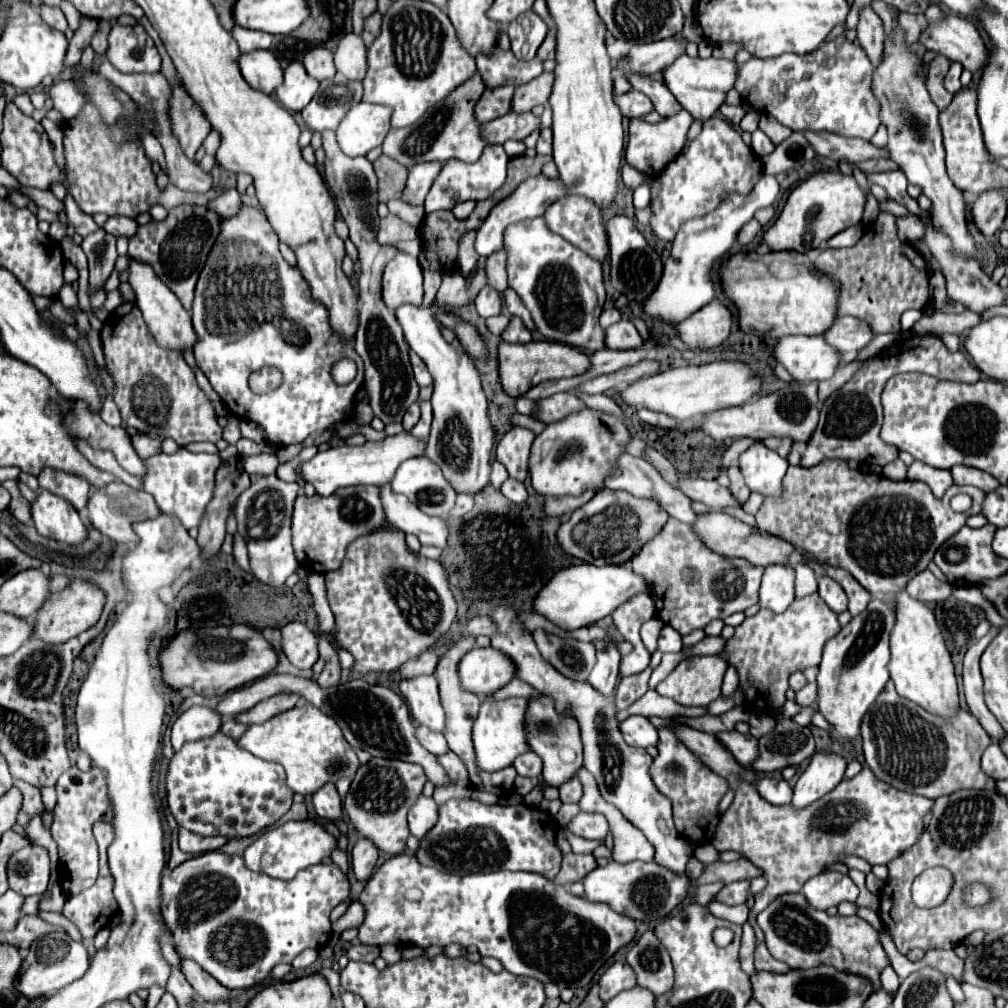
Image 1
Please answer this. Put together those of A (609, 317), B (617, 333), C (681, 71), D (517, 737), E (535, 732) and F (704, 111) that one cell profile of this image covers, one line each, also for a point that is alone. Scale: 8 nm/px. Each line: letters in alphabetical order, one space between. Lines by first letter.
A
B
C F
D
E

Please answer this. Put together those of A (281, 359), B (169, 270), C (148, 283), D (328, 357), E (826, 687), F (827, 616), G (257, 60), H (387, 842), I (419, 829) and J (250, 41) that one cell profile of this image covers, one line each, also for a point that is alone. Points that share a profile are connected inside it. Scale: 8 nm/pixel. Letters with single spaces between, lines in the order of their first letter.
A D
B
C
E
F
G
H
I
J

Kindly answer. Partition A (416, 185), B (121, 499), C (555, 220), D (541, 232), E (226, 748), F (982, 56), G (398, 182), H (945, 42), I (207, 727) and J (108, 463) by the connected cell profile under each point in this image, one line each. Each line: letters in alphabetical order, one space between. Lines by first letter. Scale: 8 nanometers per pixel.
A
B
C
D
E
F H
G
I
J

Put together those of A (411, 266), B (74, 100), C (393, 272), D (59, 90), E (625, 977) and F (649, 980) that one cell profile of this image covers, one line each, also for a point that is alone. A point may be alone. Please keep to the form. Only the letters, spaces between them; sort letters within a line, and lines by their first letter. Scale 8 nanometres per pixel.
A C
B D
E
F

